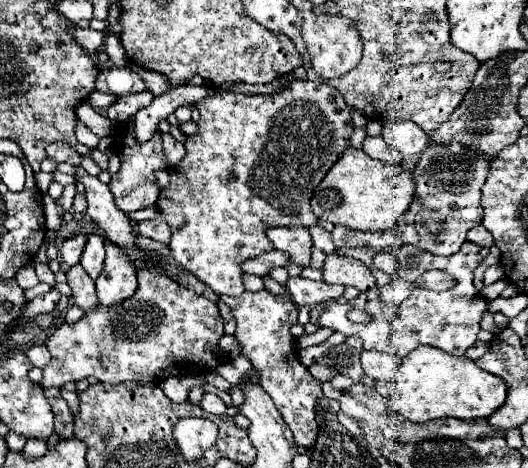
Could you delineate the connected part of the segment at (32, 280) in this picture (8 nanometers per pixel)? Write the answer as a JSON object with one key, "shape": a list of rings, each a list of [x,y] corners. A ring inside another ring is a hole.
{"shape":[[[28,263],[28,265],[20,267],[18,273],[16,273],[16,281],[18,281],[18,285],[20,285],[22,289],[34,287],[34,285],[38,283],[38,277],[36,277],[36,273],[34,273],[34,265]]]}

